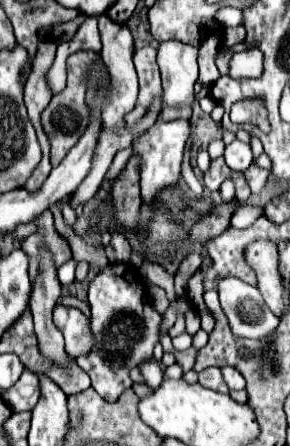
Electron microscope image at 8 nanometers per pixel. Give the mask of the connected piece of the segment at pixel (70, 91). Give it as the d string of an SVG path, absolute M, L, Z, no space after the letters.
M76 52L68 58L68 84L66 88L56 94L48 108L44 108L42 112L42 126L44 126L44 132L48 134L48 140L50 140L50 162L52 166L60 164L60 160L66 156L66 152L78 142L78 138L82 136L82 132L86 130L88 126L88 106L86 106L86 76L88 76L88 68L90 64L98 58L96 52Z

